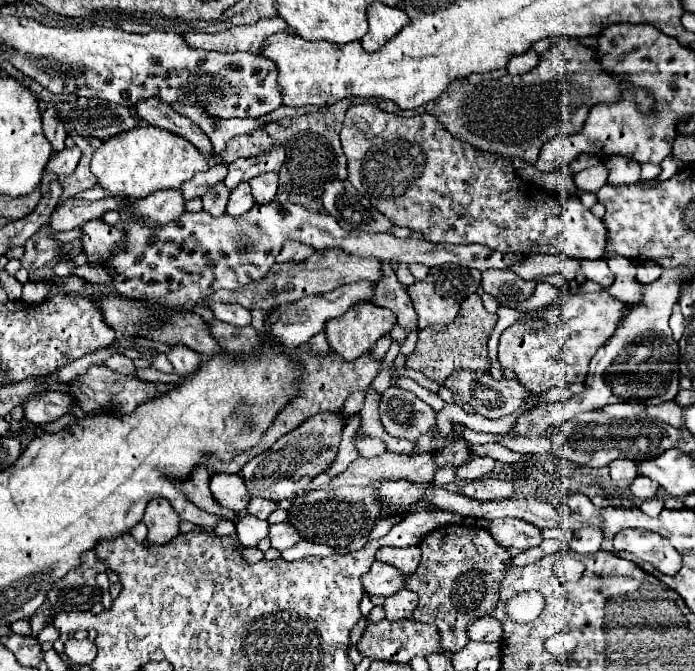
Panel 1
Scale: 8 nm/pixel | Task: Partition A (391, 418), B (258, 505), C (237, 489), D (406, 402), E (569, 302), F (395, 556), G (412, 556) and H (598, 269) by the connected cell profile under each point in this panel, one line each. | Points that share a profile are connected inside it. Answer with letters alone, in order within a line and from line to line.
A D
B
C
E
F G
H

